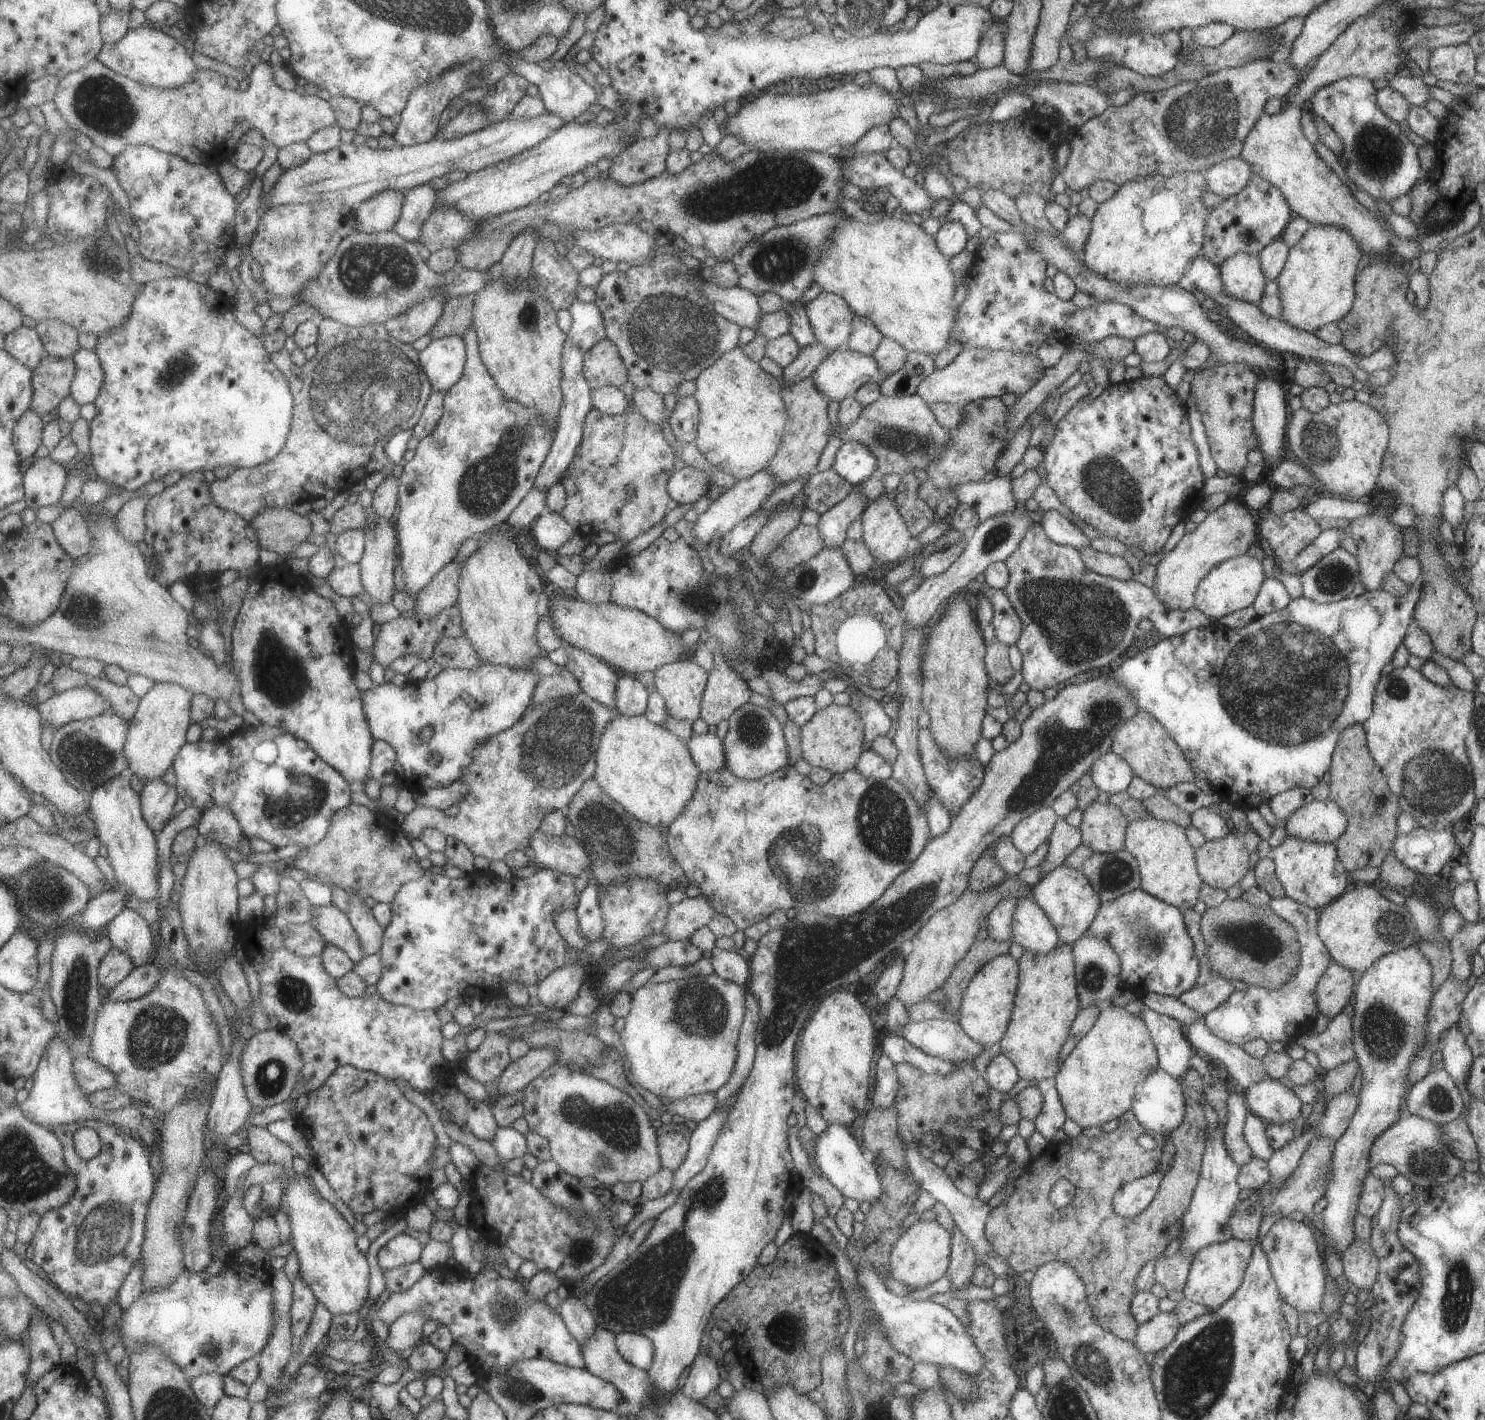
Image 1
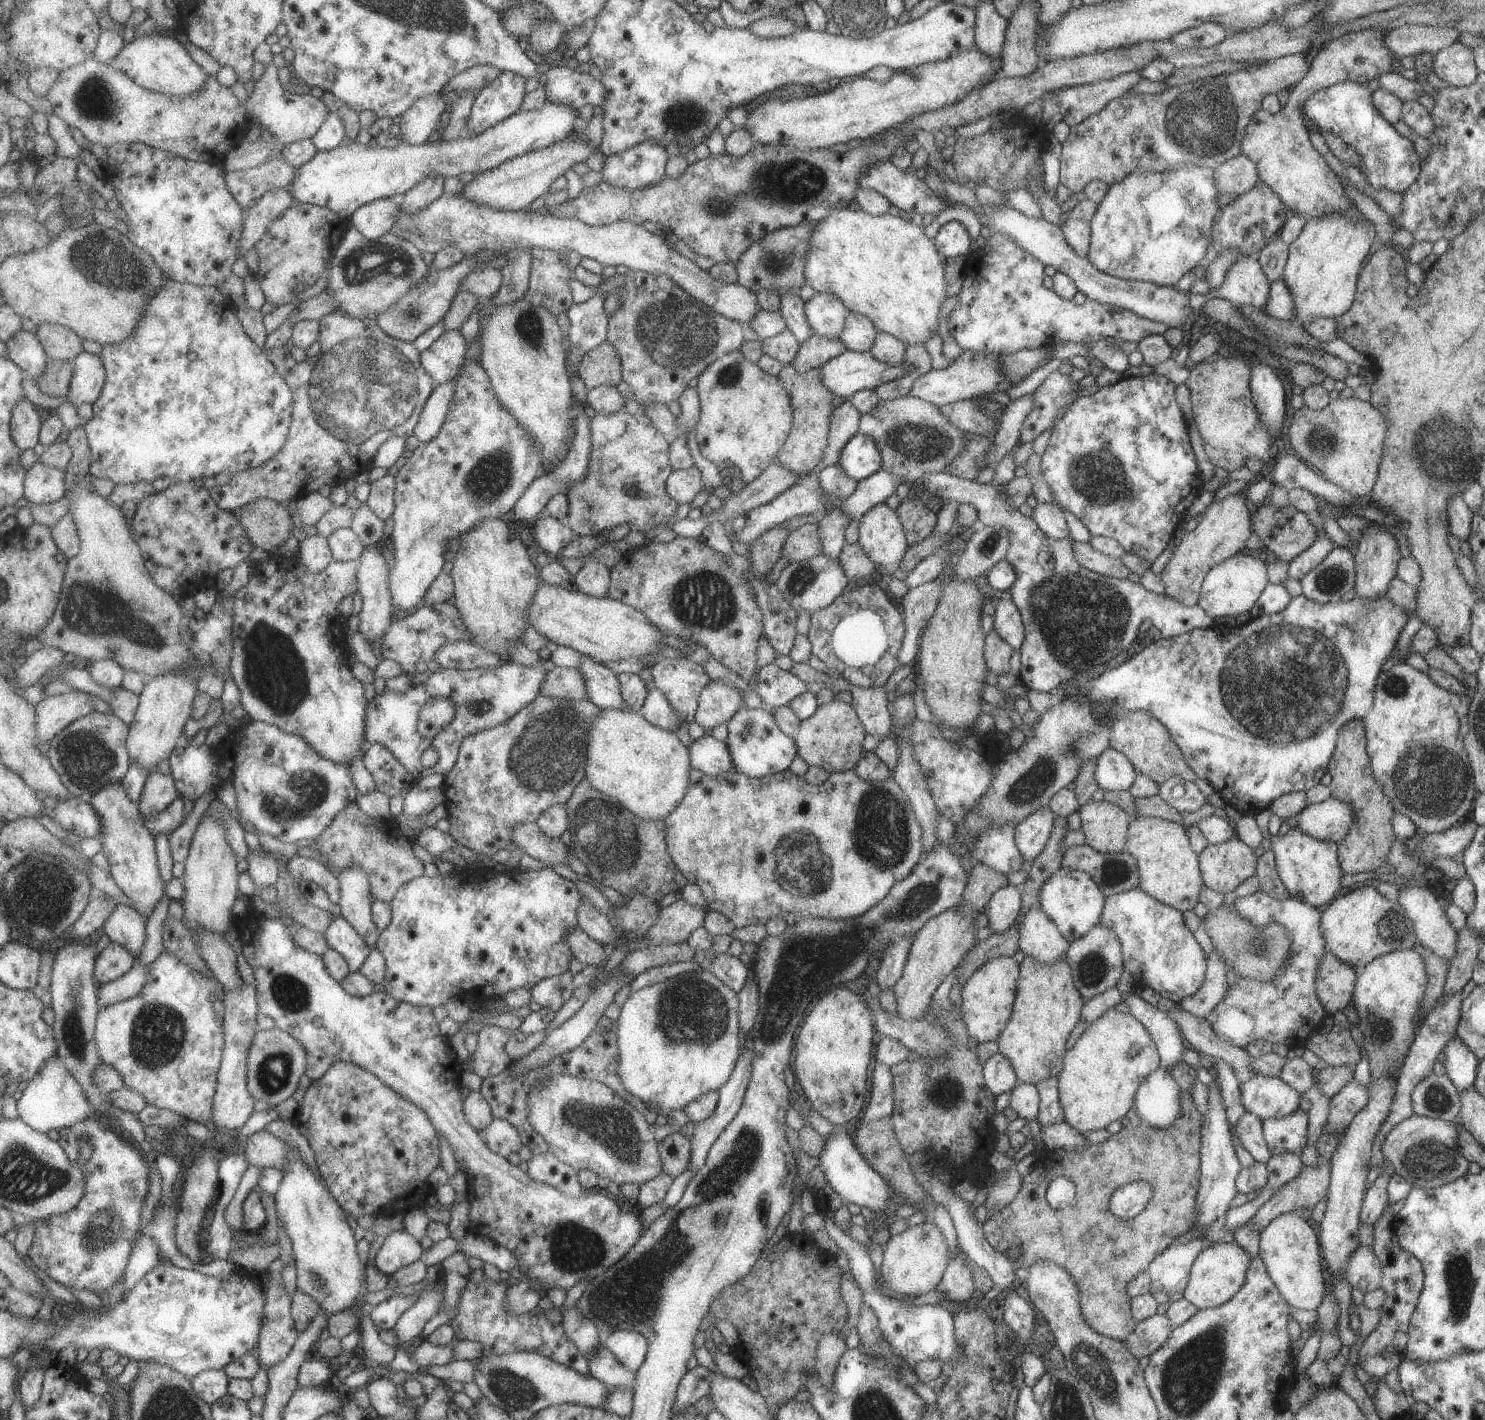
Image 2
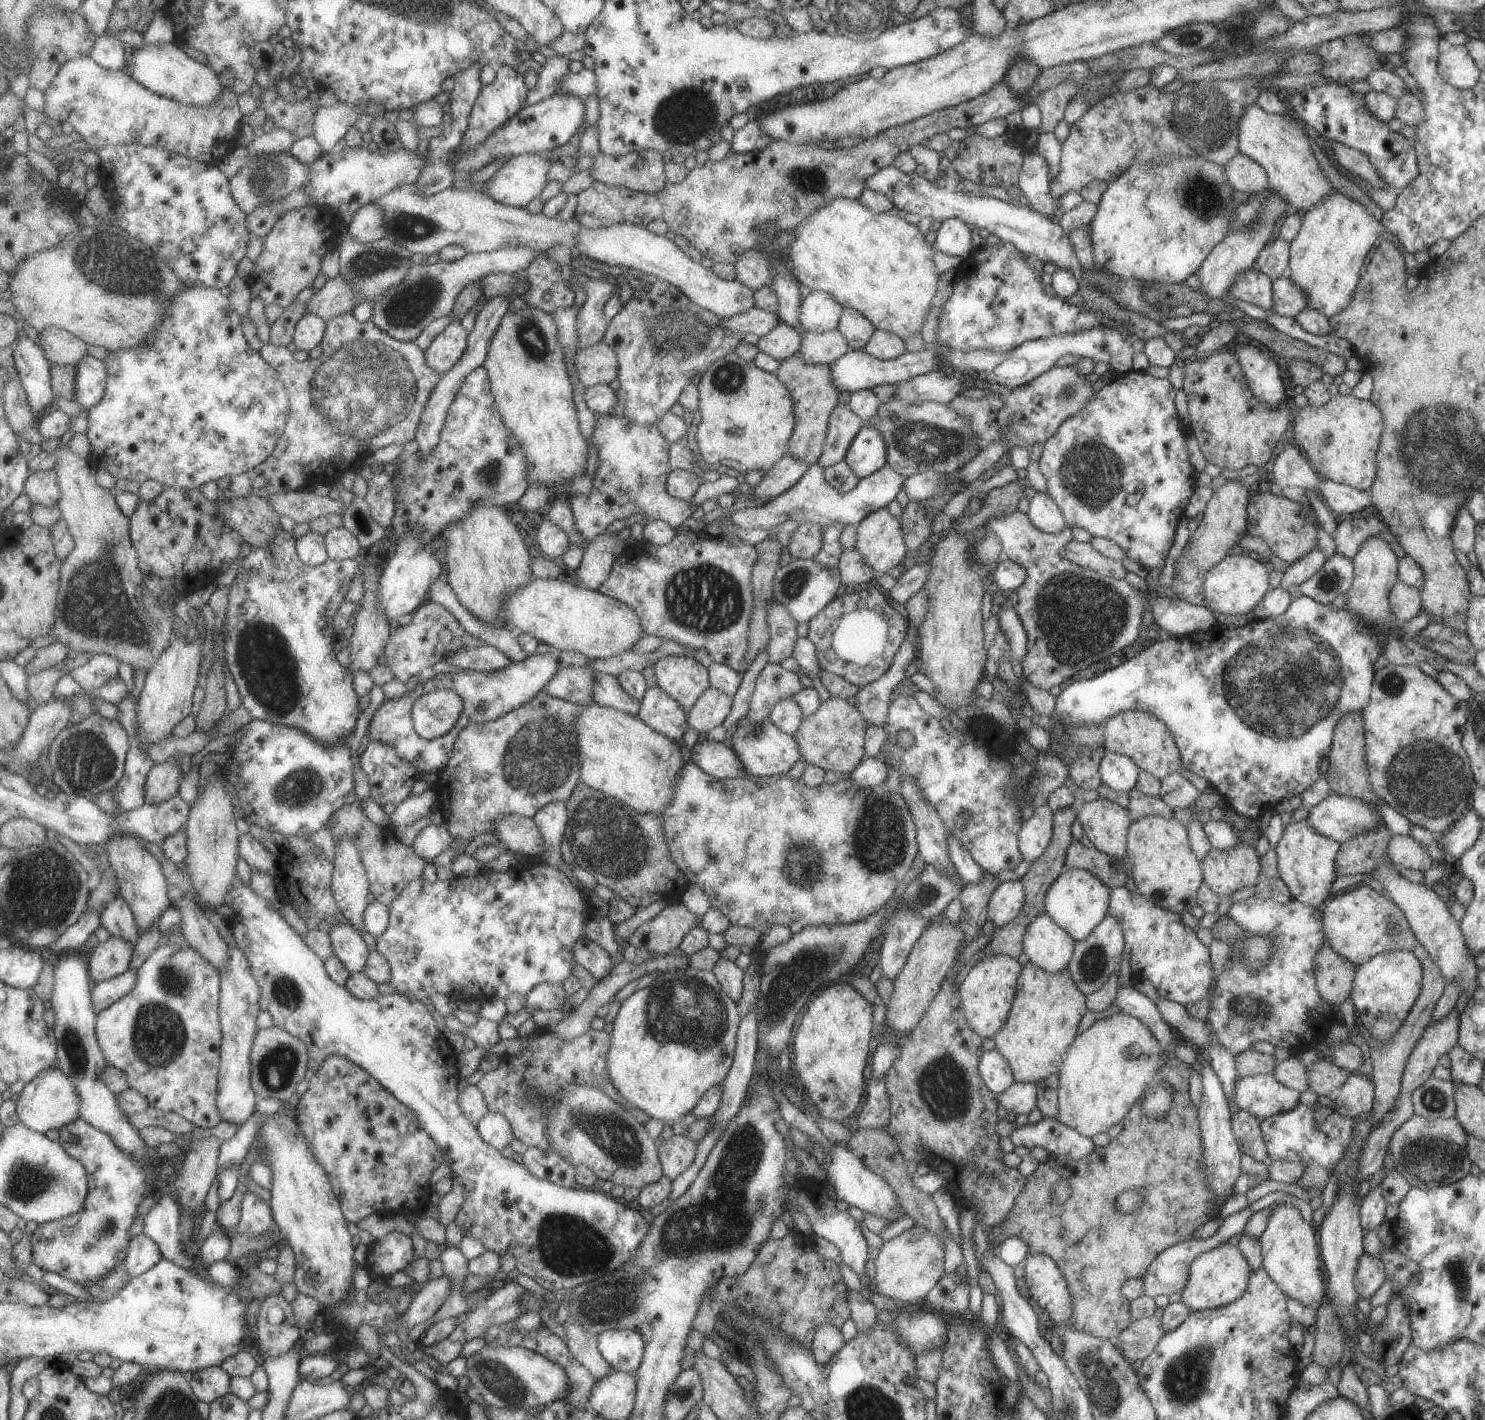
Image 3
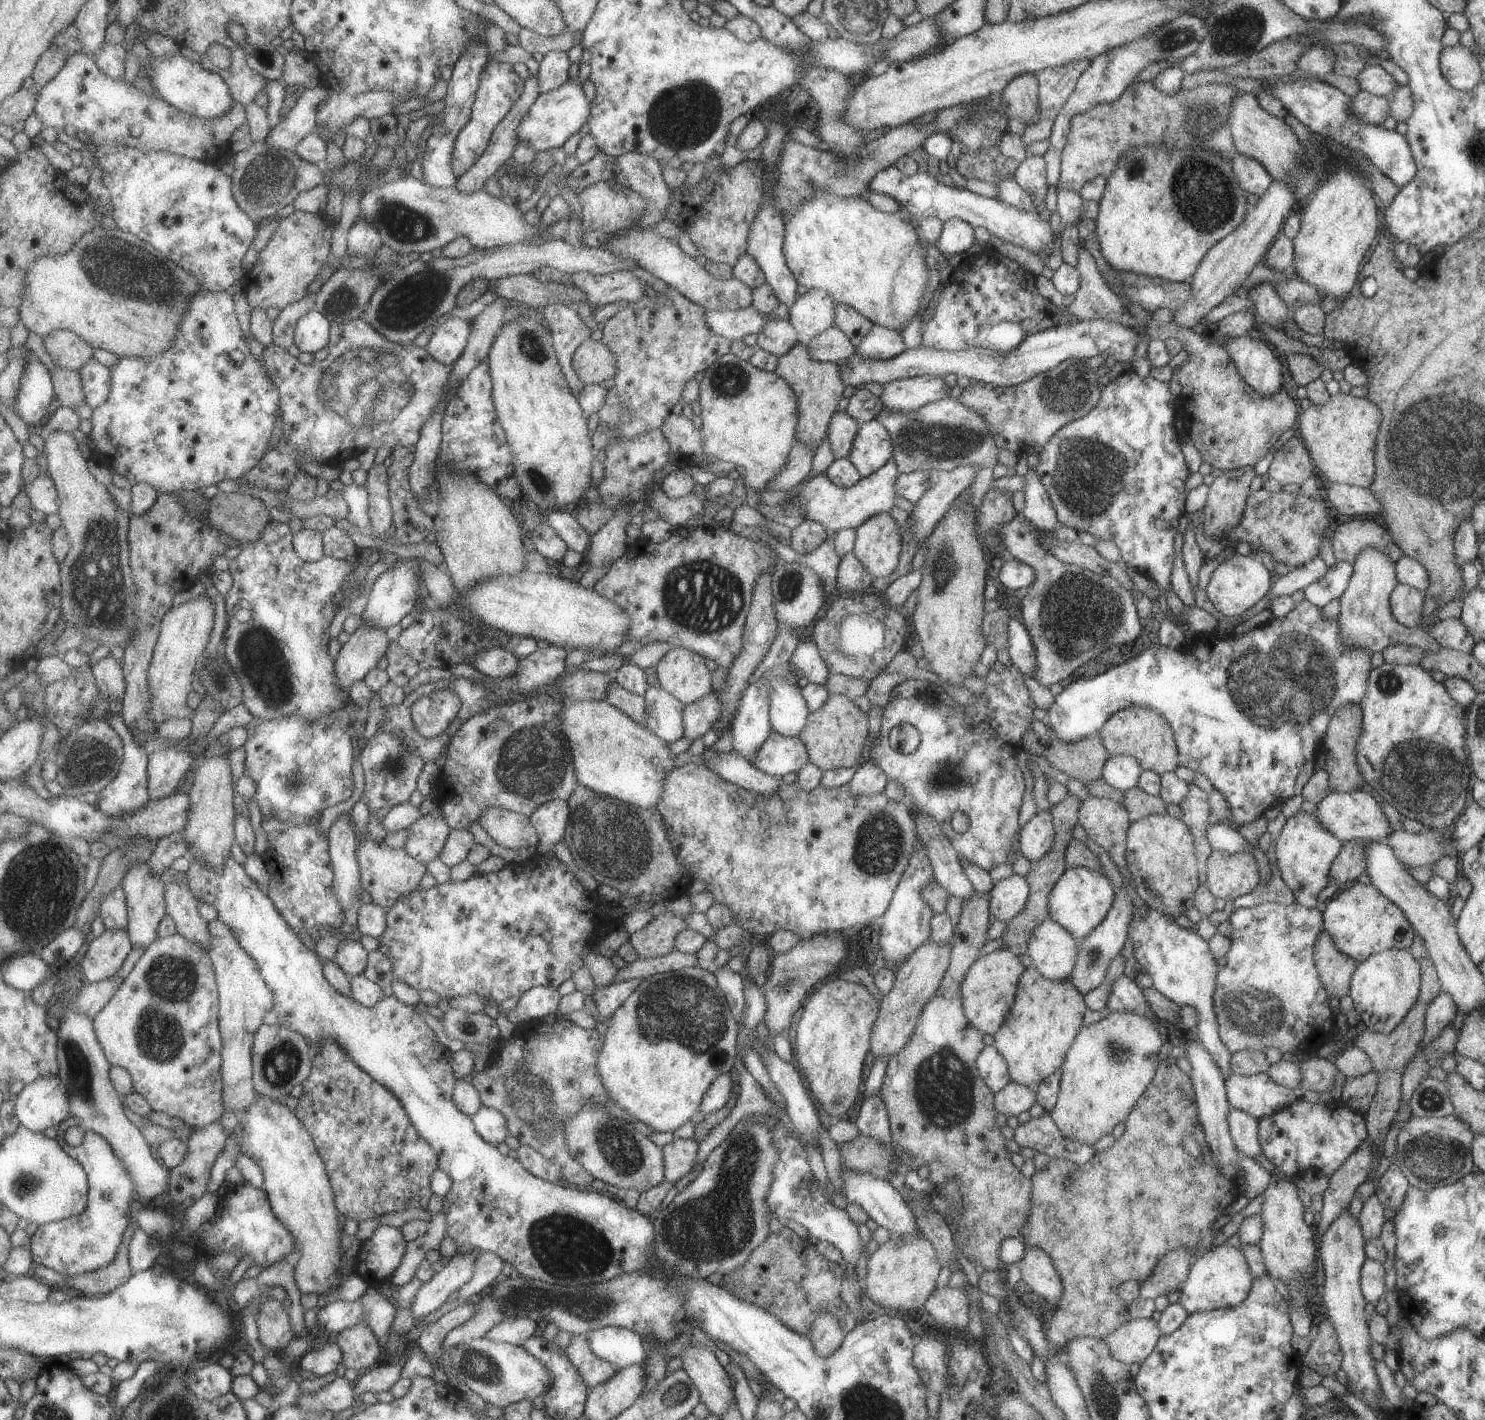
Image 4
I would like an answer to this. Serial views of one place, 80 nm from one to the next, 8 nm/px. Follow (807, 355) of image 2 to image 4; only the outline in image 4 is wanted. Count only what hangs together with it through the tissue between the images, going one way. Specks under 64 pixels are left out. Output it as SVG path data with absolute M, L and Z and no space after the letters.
M831 326L810 338L806 350L810 360L837 364L855 354L855 347L837 326Z

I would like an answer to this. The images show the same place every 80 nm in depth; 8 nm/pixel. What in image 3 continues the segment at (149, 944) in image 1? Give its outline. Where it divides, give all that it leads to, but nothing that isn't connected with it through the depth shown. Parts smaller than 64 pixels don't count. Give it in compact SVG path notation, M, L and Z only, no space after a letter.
M120 893L103 910L102 926L110 933L110 936L127 940L133 945L137 945L139 938L142 937L133 910Z

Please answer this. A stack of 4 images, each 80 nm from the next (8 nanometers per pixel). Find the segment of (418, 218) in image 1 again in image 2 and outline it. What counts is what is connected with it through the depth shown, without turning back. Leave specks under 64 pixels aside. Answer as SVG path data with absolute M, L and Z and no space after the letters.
M431 176L423 180L422 184L417 184L410 192L399 198L401 209L407 214L417 214L425 210L431 202L435 202L445 193L443 182L445 182L445 176Z

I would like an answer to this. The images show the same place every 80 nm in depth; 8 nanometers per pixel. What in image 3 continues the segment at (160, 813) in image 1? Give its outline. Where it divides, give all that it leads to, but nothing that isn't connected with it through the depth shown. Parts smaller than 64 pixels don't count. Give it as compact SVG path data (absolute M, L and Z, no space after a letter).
M177 756L163 764L155 763L146 784L147 803L161 804L169 801L171 796L178 796L182 780L183 774Z

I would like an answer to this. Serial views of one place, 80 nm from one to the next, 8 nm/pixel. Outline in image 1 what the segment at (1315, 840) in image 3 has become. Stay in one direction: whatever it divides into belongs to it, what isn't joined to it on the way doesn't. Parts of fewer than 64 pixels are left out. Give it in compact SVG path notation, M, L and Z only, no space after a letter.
M1285 836L1283 842L1272 848L1269 855L1275 866L1275 876L1283 886L1286 897L1308 908L1319 911L1341 896L1350 882L1349 875L1337 858L1334 843L1306 842L1293 836Z

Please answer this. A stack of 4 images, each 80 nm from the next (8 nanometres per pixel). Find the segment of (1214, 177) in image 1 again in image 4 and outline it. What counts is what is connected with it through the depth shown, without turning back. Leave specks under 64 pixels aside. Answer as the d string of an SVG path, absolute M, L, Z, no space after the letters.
M1234 154L1231 158L1231 169L1239 187L1248 194L1260 197L1271 185L1271 176L1257 160Z

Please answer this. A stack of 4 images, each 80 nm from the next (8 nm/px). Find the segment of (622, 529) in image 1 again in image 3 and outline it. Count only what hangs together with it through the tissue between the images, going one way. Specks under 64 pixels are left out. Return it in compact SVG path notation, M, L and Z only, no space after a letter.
M613 414L596 416L591 437L594 445L594 458L598 459L597 468L591 477L591 492L584 496L574 493L569 496L575 512L577 530L583 534L585 541L602 534L614 521L631 515L645 516L647 522L659 520L670 528L677 529L697 506L687 500L669 497L664 490L668 466L667 440L659 433L654 424L637 426L629 420Z

